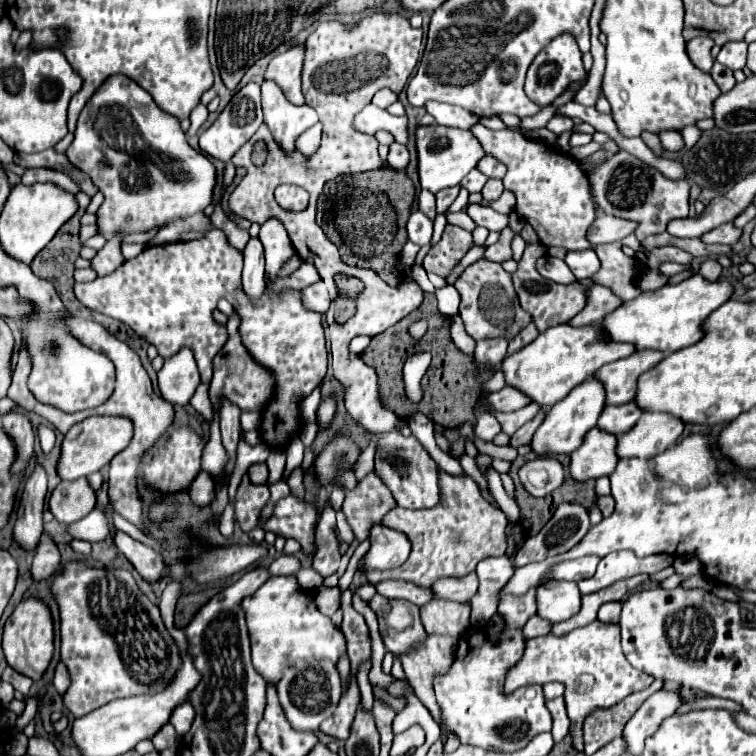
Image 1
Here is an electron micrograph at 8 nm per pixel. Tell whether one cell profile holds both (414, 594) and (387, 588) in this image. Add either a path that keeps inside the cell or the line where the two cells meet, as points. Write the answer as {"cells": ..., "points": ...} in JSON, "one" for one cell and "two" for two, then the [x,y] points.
{"cells":"one","points":[[401,590]]}

